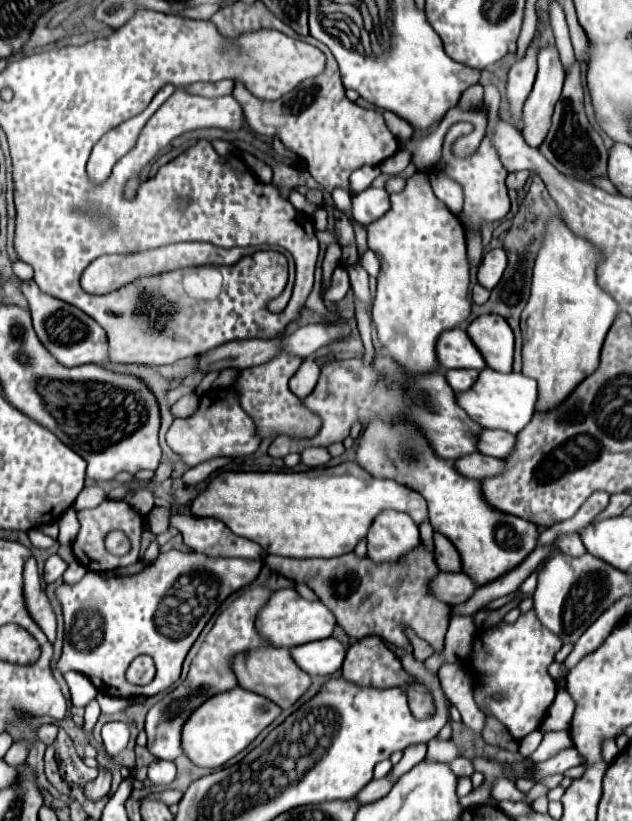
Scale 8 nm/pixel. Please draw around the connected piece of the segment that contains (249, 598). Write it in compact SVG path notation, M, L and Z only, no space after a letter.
M256 587L256 589L248 589L244 591L236 601L232 601L216 619L212 631L206 635L196 659L192 661L188 679L176 687L174 691L170 691L164 699L160 699L146 715L146 735L148 735L148 751L156 757L156 759L168 759L174 761L178 755L182 755L182 747L180 747L180 729L186 723L186 719L190 717L190 711L198 709L206 699L210 699L212 695L224 693L234 689L236 677L230 669L230 659L236 653L242 651L250 651L262 645L268 645L264 639L258 637L256 627L254 627L254 619L256 613L264 607L264 603L268 601L268 597L272 595L270 589L264 587Z

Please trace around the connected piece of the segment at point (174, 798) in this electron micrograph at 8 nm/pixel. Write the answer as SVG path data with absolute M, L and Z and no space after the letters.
M164 789L162 793L152 793L152 799L160 799L166 805L172 805L172 803L178 803L182 799L182 795L184 793L178 791L178 789Z

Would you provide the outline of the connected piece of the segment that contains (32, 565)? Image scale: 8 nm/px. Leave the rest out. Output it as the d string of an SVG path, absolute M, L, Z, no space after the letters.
M34 557L28 559L26 567L24 567L24 597L26 597L26 605L28 611L32 615L32 619L36 619L36 623L40 625L40 629L44 631L44 635L48 637L50 643L54 643L56 639L56 617L54 617L54 609L46 597L46 593L42 591L40 585L40 575L38 575L38 567Z

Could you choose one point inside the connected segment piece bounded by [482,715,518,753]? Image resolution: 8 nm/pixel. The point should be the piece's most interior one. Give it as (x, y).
(494, 734)

